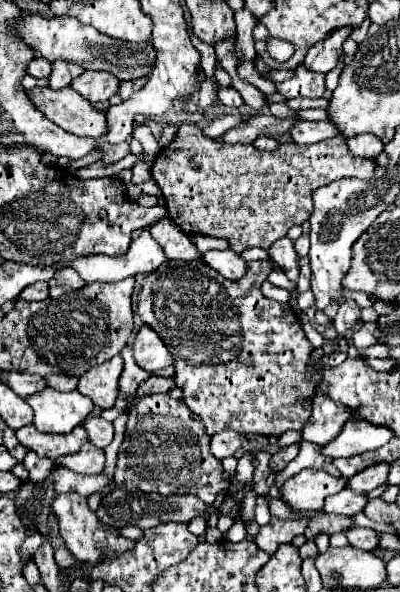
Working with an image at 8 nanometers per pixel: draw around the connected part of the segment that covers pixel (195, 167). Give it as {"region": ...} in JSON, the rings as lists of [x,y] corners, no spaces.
{"region":[[[195,124],[179,126],[177,138],[159,152],[151,176],[163,192],[167,214],[185,234],[205,234],[223,238],[229,242],[229,250],[243,252],[245,248],[263,248],[267,250],[275,240],[283,238],[291,226],[307,222],[313,214],[311,194],[319,186],[331,184],[341,178],[375,178],[375,160],[353,156],[347,148],[343,136],[335,136],[311,146],[299,146],[295,142],[285,142],[273,152],[255,150],[253,144],[221,144],[201,134],[201,128]]]}

